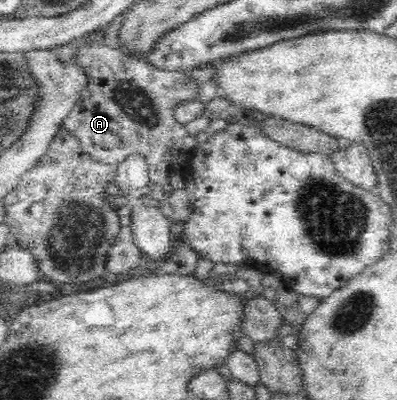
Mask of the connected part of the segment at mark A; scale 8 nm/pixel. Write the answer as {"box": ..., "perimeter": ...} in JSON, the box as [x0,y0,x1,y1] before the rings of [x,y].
{"box":[62,46,201,189],"perimeter":[[[81,46],[74,55],[90,75],[88,91],[91,97],[77,103],[75,110],[63,122],[62,127],[75,133],[85,151],[91,153],[93,158],[101,160],[101,162],[119,165],[129,155],[135,155],[135,153],[147,156],[149,181],[154,183],[153,188],[162,189],[169,183],[169,177],[175,173],[185,158],[182,147],[185,138],[188,137],[188,129],[185,128],[184,123],[176,119],[176,110],[199,99],[199,91],[201,91],[199,81],[195,77],[187,77],[187,70],[159,69],[139,57],[125,54],[125,51],[119,47]]]}

